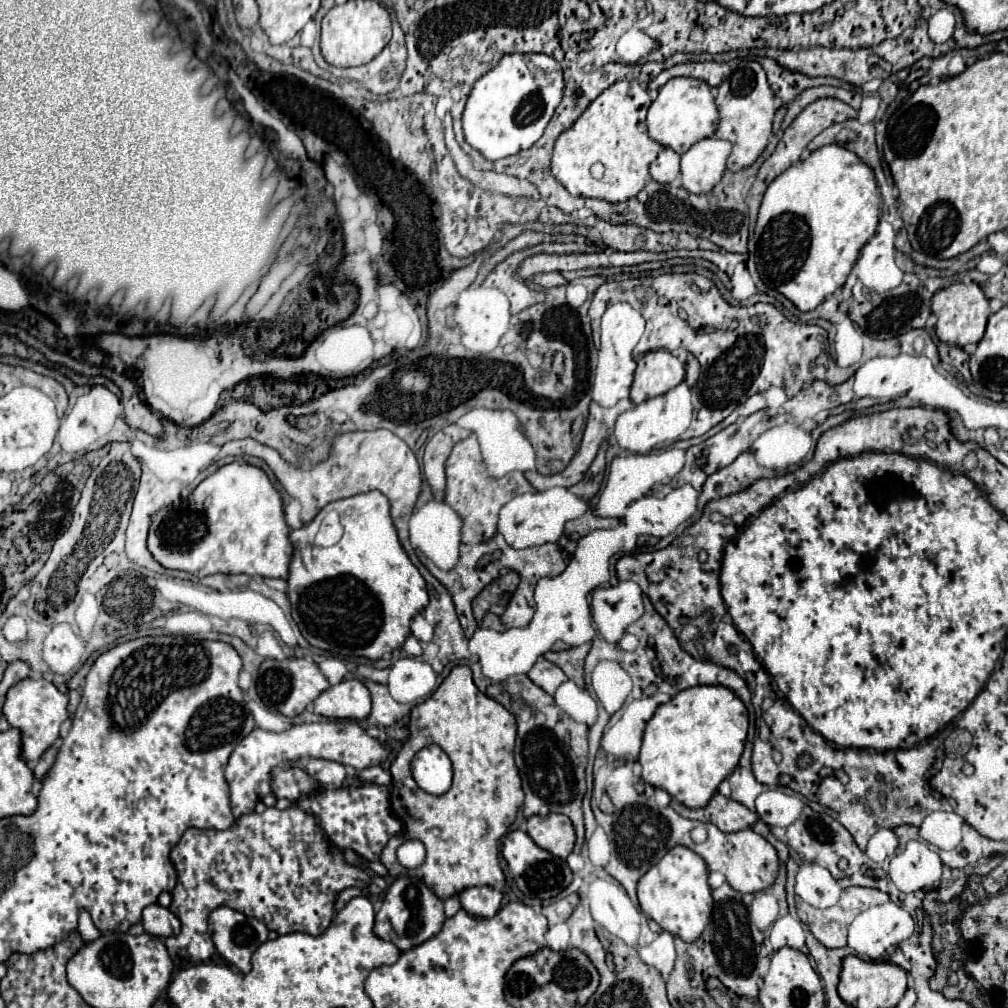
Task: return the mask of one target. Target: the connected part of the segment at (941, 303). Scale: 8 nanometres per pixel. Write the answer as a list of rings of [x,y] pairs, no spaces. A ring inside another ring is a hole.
[[[951,283],[945,289],[939,289],[933,299],[931,299],[931,311],[937,315],[937,337],[945,343],[965,347],[967,343],[977,343],[981,341],[987,325],[987,317],[991,315],[989,309],[989,299],[985,297],[983,289],[979,283]]]

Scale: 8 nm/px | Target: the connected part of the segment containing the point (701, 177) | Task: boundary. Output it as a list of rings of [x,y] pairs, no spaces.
[[[717,137],[697,141],[681,155],[683,187],[689,193],[709,193],[725,171],[725,161],[731,153],[731,143]]]

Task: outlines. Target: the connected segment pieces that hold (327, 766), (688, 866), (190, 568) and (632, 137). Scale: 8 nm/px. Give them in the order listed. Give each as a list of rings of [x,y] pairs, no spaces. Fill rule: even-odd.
[[[309,759],[307,773],[327,787],[341,787],[347,777],[345,765],[335,761],[325,761],[325,759]]]
[[[677,845],[665,853],[665,857],[653,865],[637,885],[637,897],[641,909],[661,925],[661,929],[679,935],[683,941],[695,941],[711,921],[713,897],[707,883],[707,863],[689,847]]]
[[[227,463],[203,479],[191,493],[191,503],[165,507],[151,515],[147,549],[167,569],[197,577],[213,573],[245,573],[287,577],[291,543],[279,491],[267,473],[249,463]]]
[[[615,81],[607,87],[581,117],[565,129],[555,143],[551,157],[551,173],[571,193],[581,197],[597,197],[611,203],[635,197],[649,179],[649,165],[657,159],[661,145],[647,135],[647,109],[651,97],[637,81]],[[601,161],[605,165],[605,179],[593,179],[591,165]]]

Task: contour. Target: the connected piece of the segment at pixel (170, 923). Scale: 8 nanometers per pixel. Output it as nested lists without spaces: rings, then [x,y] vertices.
[[[149,905],[143,909],[143,929],[155,937],[169,937],[181,931],[181,921],[161,905]]]

